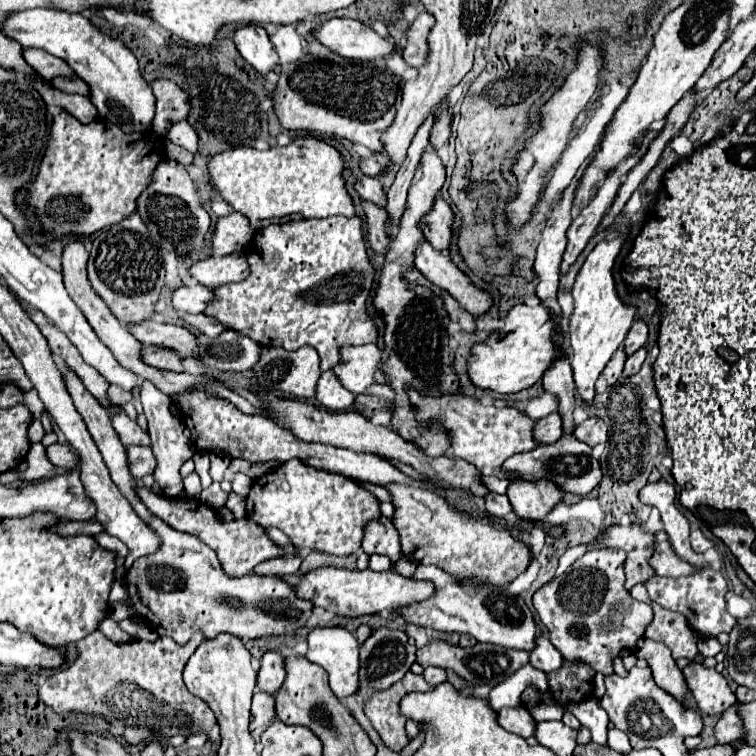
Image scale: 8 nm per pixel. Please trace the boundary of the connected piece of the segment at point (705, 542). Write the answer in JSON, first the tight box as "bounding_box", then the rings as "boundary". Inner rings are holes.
{"bounding_box":[690,530,714,552],"boundary":[[[692,530],[692,534],[690,534],[690,540],[692,540],[692,548],[696,550],[696,552],[706,552],[708,548],[712,548],[714,544],[702,534],[702,530]]]}

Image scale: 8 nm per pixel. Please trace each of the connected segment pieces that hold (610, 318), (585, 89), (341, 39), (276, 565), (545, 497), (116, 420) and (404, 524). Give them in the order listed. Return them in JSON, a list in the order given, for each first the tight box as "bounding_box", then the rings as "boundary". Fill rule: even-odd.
[{"bounding_box":[570,230,636,404],"boundary":[[[624,230],[624,232],[618,232],[612,240],[598,242],[596,248],[588,254],[586,262],[582,264],[582,268],[576,276],[574,288],[572,288],[574,312],[570,316],[570,346],[572,346],[570,364],[574,370],[578,398],[588,404],[596,394],[594,384],[596,384],[598,374],[604,370],[604,366],[616,352],[616,348],[624,342],[624,338],[634,322],[634,316],[636,316],[636,306],[624,302],[618,296],[614,274],[612,274],[616,256],[620,254],[622,244],[626,242],[628,234],[630,234],[630,230]]]},{"bounding_box":[506,44,602,226],"boundary":[[[580,44],[576,70],[566,78],[564,86],[542,106],[542,130],[538,130],[530,138],[526,150],[522,150],[518,154],[518,162],[514,166],[514,172],[518,176],[520,186],[518,186],[518,196],[506,208],[506,212],[510,214],[510,222],[514,226],[522,226],[530,218],[530,210],[536,204],[536,200],[540,198],[540,190],[544,188],[548,172],[560,160],[560,156],[562,156],[562,152],[564,152],[564,148],[570,140],[570,130],[572,130],[572,124],[574,124],[576,116],[586,108],[586,104],[596,94],[596,86],[598,86],[598,80],[600,80],[598,78],[600,66],[602,66],[602,58],[600,58],[598,46]]]},{"bounding_box":[314,18,396,60],"boundary":[[[330,18],[322,24],[314,36],[344,58],[376,60],[392,54],[396,44],[376,34],[370,26],[350,18]]]},{"bounding_box":[254,554,302,576],"boundary":[[[284,554],[284,558],[266,560],[264,564],[258,564],[254,568],[254,574],[256,576],[290,576],[290,574],[296,574],[298,572],[300,562],[302,562],[302,558]]]},{"bounding_box":[506,480,564,520],"boundary":[[[552,480],[510,482],[506,494],[512,500],[514,514],[526,520],[542,520],[564,498],[564,490]]]},{"bounding_box":[108,404,150,446],"boundary":[[[112,404],[108,412],[110,412],[112,426],[114,426],[114,430],[118,432],[120,442],[122,442],[124,446],[132,446],[132,444],[148,446],[148,444],[150,444],[150,436],[148,436],[148,432],[144,432],[144,430],[148,428],[148,424],[146,424],[146,416],[142,414],[140,408],[138,408],[138,420],[136,420],[140,426],[138,426],[136,422],[132,422],[132,420],[126,416],[126,412],[122,410],[122,406]],[[140,428],[144,428],[144,430],[140,430]]]},{"bounding_box":[388,484,532,586],"boundary":[[[390,484],[388,490],[394,498],[394,526],[400,532],[404,556],[412,556],[420,564],[436,564],[458,580],[470,580],[476,584],[488,582],[492,586],[510,584],[530,566],[532,554],[528,544],[502,528],[492,528],[482,520],[466,516],[462,510],[452,508],[436,492],[404,488],[400,484]]]}]

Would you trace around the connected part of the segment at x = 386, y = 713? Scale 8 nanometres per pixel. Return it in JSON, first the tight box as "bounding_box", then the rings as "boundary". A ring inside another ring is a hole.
{"bounding_box":[364,672,430,752],"boundary":[[[408,672],[392,688],[388,688],[384,692],[376,692],[376,696],[372,696],[368,700],[364,712],[370,718],[374,730],[380,734],[386,748],[398,752],[400,748],[404,748],[408,744],[408,738],[404,732],[406,720],[398,712],[398,702],[402,700],[402,696],[408,692],[414,692],[414,690],[426,692],[428,688],[430,686],[426,684],[424,676]]]}

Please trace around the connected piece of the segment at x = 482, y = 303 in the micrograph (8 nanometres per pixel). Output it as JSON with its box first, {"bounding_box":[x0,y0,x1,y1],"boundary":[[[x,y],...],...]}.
{"bounding_box":[416,242,492,318],"boundary":[[[428,242],[420,244],[416,250],[416,268],[428,276],[432,284],[438,288],[448,290],[448,294],[474,318],[484,316],[492,308],[492,296],[488,290],[478,288],[456,264],[450,260],[450,256],[436,252]]]}

